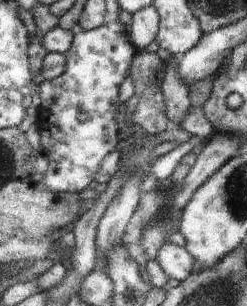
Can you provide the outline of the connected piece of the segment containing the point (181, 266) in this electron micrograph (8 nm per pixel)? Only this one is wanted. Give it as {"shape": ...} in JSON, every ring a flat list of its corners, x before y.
{"shape":[[171,240,165,241,157,255,155,261,159,263,161,269,168,278,183,281,192,274,195,260,192,255,183,246,177,246]]}

